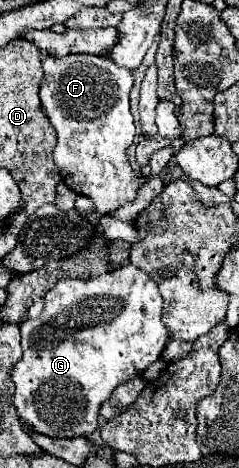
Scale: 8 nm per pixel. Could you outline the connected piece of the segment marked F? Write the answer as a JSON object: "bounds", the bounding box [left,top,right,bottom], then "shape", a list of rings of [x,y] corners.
{"bounds":[39,53,145,215],"shape":[[[89,53],[47,57],[43,59],[43,71],[39,99],[57,131],[53,157],[63,181],[75,193],[93,199],[97,211],[105,215],[133,201],[137,189],[145,183],[143,177],[133,173],[125,155],[135,137],[133,115],[129,111],[129,91],[135,71],[117,67],[109,57]]]}

